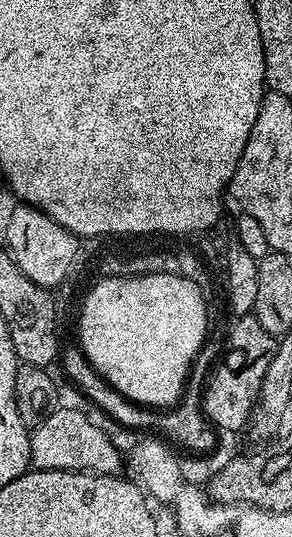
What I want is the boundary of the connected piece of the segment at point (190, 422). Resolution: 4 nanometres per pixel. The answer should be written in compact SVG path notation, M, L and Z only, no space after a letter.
M73 345L60 352L60 366L65 366L65 375L94 403L97 407L102 407L111 418L117 423L122 423L125 427L146 427L149 433L156 433L164 437L174 448L182 447L185 451L194 451L197 455L205 455L217 443L218 432L212 423L205 417L203 410L203 392L207 386L206 372L194 370L191 381L186 382L184 392L179 402L172 409L150 409L144 405L138 405L125 396L120 395L116 389L104 379L98 371L89 364L84 351L80 346Z

